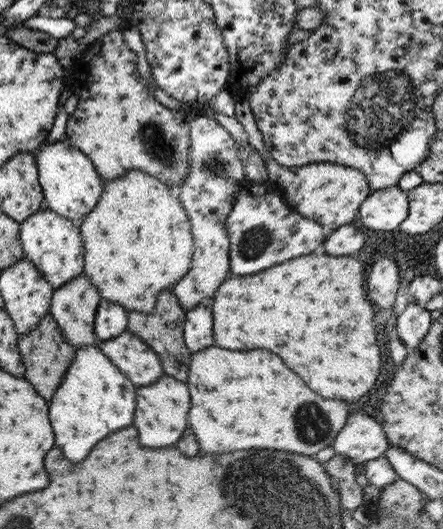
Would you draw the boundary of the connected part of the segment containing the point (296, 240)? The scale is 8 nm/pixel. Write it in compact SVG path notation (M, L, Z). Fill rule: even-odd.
M273 183L239 185L234 204L225 220L229 240L231 277L252 276L294 256L310 254L324 240L322 225L300 216L287 206Z

